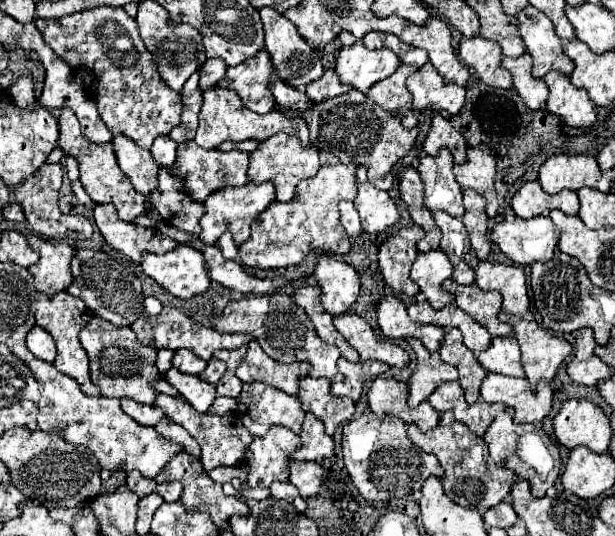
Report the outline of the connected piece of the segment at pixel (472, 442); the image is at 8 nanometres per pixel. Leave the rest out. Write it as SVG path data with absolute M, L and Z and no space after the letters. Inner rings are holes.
M450 411L442 413L438 427L434 427L426 433L422 433L414 423L408 425L408 437L422 451L438 457L438 461L444 469L444 477L442 477L444 491L458 505L474 507L478 511L486 511L486 509L498 505L500 501L504 501L508 497L516 475L510 469L496 469L494 465L490 465L484 439L474 435L464 423L456 421Z

